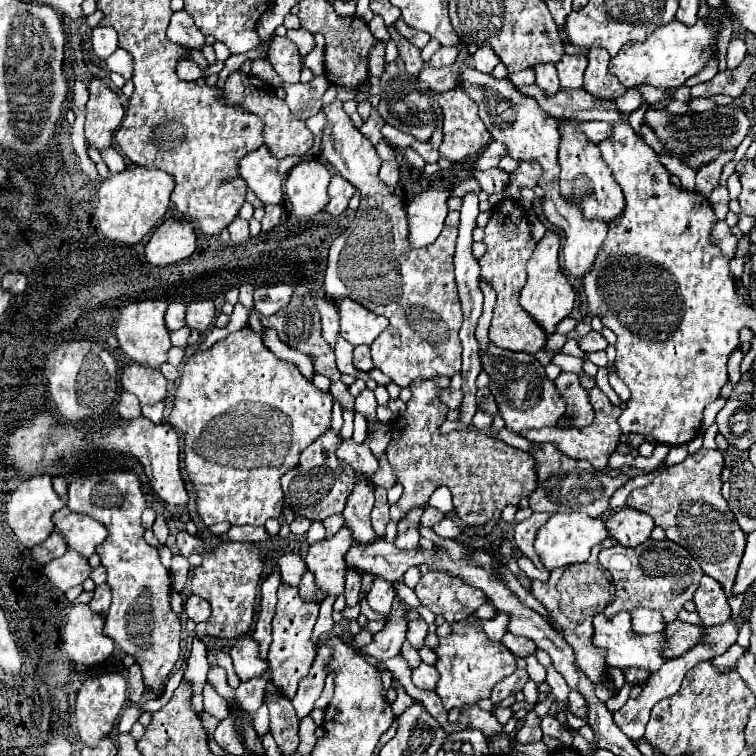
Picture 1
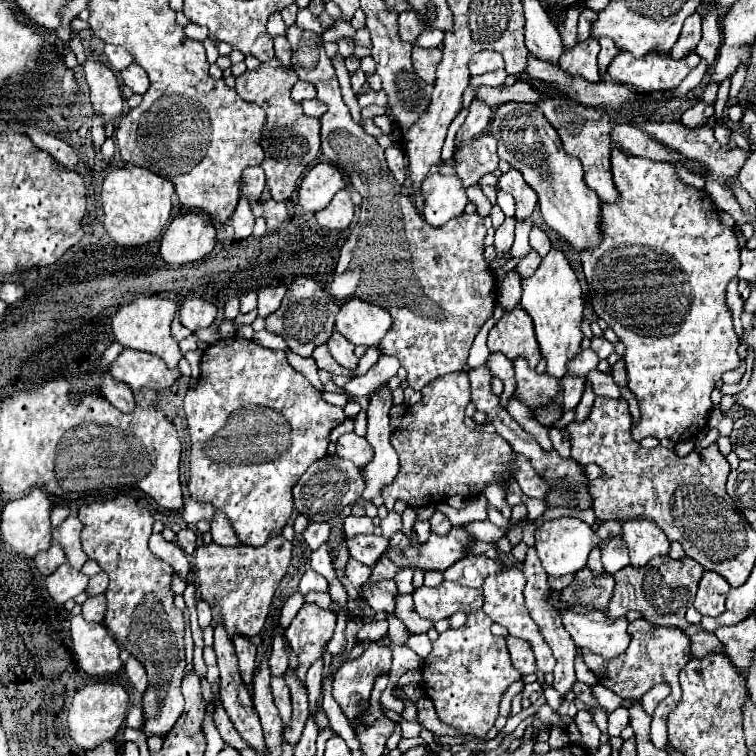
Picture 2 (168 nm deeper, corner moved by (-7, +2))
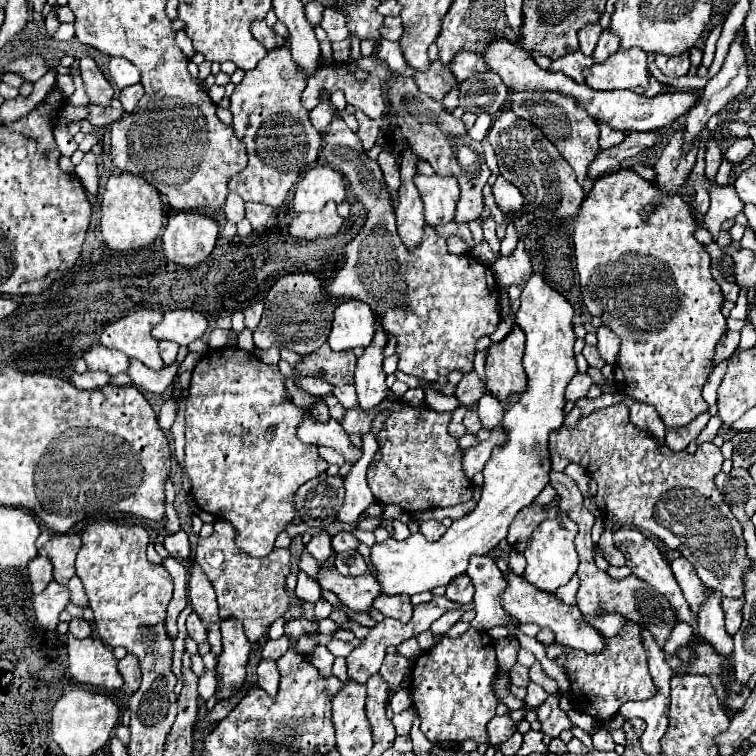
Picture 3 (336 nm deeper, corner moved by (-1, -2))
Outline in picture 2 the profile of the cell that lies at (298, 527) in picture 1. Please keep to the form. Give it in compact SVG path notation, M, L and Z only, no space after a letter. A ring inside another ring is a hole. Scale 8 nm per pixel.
M309 523L309 527L303 533L305 543L315 551L329 539L329 523Z

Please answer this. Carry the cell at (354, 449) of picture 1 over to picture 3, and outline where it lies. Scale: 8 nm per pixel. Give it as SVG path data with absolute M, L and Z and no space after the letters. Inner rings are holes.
M305 417L297 435L299 435L299 439L303 439L303 443L315 443L315 445L333 447L337 453L341 453L343 459L345 459L343 471L351 469L353 463L359 461L359 457L363 453L359 447L355 447L349 441L347 433L343 431L343 427L335 419L331 419L327 423L317 423L317 421Z

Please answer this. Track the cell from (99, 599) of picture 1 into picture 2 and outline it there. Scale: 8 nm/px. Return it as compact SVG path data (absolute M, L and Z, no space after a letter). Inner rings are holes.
M103 595L89 597L89 599L83 603L81 615L83 615L85 621L101 623L101 621L103 621L103 615L105 615L105 597L103 597Z

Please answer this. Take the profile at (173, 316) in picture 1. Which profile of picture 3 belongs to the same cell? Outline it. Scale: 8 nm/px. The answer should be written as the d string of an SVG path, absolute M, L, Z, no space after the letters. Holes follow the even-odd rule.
M167 339L159 341L159 353L161 353L165 365L169 365L169 363L175 361L175 357L177 357L177 349L179 349L179 345L177 345L175 341L167 341Z

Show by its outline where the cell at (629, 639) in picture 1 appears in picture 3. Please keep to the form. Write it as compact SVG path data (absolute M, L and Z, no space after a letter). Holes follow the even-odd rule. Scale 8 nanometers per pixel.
M515 573L507 575L507 583L509 585L507 585L505 593L503 593L503 607L521 625L523 623L535 623L541 629L547 627L547 629L551 629L555 633L555 641L557 643L569 645L573 649L583 649L587 653L603 651L605 637L599 633L599 629L595 629L593 625L589 625L589 623L583 621L583 613L579 611L577 605L565 605L565 603L561 603L559 599L555 599L553 593L539 591L535 585L527 583L523 577L519 577Z

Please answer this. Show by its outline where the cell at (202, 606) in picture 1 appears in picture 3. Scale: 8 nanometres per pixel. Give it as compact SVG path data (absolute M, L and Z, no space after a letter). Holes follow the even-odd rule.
M195 611L187 617L187 631L189 631L189 637L195 639L197 643L207 641L207 631L205 631L205 627L203 627L203 623Z

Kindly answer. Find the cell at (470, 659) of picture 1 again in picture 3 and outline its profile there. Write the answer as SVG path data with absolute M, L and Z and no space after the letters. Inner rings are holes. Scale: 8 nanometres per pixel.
M469 627L459 639L443 637L435 647L429 651L423 651L421 657L413 663L411 671L411 699L415 709L419 711L421 719L421 731L431 743L463 743L467 739L475 743L487 743L487 723L491 717L495 717L497 707L497 695L493 681L499 673L499 663L493 647L493 639L487 635L487 631L477 631Z

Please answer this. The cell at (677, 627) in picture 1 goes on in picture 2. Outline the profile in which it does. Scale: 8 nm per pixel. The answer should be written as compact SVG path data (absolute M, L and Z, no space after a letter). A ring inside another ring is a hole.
M637 619L629 623L627 629L631 643L625 651L625 655L613 657L613 659L601 659L601 655L585 649L585 663L595 673L599 683L607 689L611 689L615 695L627 699L641 699L643 693L647 693L657 683L667 683L673 691L673 707L681 701L681 687L679 687L679 671L689 661L689 637L681 629L671 627L649 627L645 619Z

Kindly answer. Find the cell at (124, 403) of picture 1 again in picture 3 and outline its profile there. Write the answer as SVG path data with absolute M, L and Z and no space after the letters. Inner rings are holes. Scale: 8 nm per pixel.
M87 371L87 373L83 373L83 375L73 373L71 383L73 383L77 389L95 391L95 389L103 389L103 387L109 383L109 375L103 373L103 371Z

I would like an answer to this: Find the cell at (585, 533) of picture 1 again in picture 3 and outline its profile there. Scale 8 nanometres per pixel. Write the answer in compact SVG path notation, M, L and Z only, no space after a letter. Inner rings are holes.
M555 517L555 519L545 519L531 535L525 557L527 557L527 569L525 569L525 579L533 583L535 587L553 593L557 587L565 585L577 571L579 567L579 555L575 549L575 535L577 535L577 523L569 517Z

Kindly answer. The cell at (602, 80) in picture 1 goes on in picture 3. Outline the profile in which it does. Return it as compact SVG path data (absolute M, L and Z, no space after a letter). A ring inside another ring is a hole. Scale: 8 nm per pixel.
M603 31L591 57L593 57L595 63L601 63L601 61L605 61L607 57L611 57L611 55L617 53L617 51L619 51L619 37L617 37L617 35L611 35L611 33L607 33L607 31Z

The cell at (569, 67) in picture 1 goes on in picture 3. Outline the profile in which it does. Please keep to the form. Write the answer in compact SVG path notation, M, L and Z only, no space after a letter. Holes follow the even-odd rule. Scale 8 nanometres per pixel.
M577 49L577 51L573 51L573 53L565 55L565 57L555 59L549 69L551 69L551 71L561 71L561 73L569 75L569 77L575 79L577 83L585 83L583 71L585 71L587 67L591 67L591 65L593 65L593 59L587 57L587 55L583 55L583 53Z

